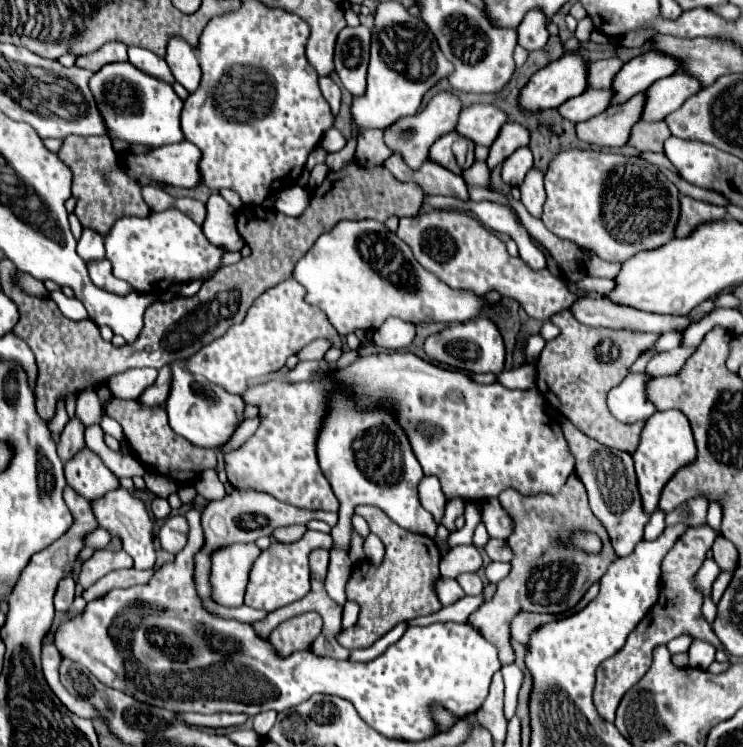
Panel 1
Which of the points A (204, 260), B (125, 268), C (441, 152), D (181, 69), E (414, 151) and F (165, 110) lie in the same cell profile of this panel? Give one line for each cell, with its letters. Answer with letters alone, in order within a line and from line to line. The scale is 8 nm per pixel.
A B
C
D
E
F

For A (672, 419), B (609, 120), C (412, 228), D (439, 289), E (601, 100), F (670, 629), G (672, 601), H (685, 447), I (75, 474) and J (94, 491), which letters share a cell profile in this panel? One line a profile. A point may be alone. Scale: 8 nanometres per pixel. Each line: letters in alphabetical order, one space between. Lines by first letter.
A H
B
C
D
E
F G
I J

